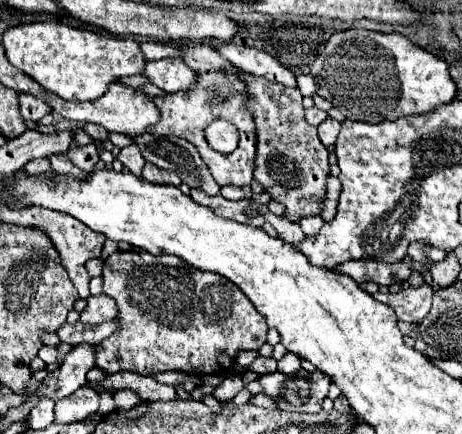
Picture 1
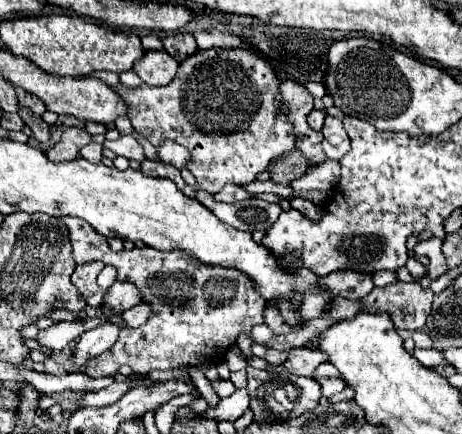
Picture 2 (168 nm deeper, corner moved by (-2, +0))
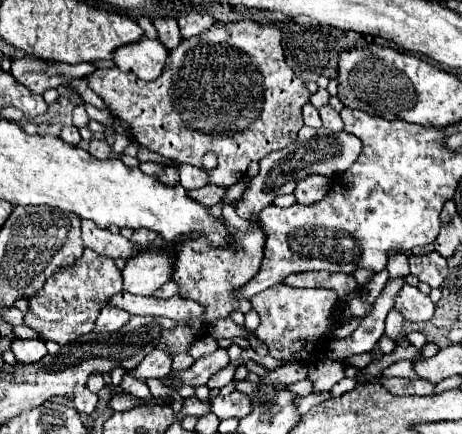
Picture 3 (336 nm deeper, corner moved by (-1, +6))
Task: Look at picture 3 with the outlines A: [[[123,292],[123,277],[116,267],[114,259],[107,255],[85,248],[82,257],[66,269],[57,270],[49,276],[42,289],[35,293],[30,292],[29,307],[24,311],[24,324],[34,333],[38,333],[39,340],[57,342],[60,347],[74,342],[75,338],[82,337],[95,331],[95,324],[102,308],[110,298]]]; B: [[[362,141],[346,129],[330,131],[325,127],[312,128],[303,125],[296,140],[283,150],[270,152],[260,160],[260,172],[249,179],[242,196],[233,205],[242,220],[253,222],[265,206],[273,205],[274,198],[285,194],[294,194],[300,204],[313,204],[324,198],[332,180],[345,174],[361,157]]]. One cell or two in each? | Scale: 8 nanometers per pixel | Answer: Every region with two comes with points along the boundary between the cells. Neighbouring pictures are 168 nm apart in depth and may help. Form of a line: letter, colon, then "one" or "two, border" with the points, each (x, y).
A: one
B: two, border (331, 180), (327, 176), (310, 173), (295, 186), (293, 192)

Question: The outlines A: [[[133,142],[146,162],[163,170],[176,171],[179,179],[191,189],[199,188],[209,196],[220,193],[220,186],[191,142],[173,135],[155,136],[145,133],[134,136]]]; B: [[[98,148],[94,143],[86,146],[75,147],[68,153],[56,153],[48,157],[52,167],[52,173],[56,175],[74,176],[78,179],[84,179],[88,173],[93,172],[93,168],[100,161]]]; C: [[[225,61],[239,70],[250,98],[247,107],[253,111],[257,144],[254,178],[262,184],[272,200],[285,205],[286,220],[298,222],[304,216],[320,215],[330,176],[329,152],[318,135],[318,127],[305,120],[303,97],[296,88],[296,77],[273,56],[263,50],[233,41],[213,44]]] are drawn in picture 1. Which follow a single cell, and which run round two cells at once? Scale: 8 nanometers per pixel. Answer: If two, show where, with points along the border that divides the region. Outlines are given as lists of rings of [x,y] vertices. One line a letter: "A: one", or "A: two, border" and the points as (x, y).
A: one
B: two, border (68, 153), (67, 156), (87, 173)
C: two, border (239, 72), (262, 76), (273, 82), (295, 87)

